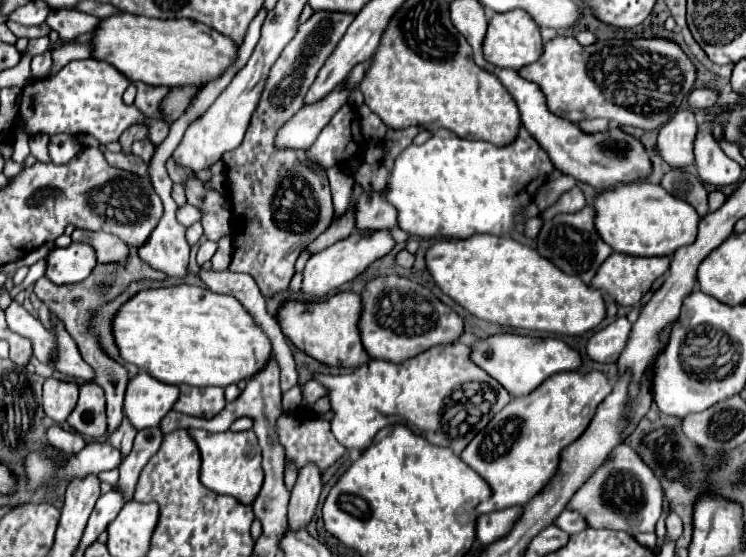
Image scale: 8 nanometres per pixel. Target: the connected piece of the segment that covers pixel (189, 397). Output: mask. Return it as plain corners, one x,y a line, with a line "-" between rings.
180,386
180,398
176,400
176,412
198,416
198,418
214,418
226,406
224,390
222,388
194,388
194,386

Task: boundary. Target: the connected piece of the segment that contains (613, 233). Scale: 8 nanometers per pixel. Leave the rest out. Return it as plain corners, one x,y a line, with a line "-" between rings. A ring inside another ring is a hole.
636,182
630,186
616,186
602,192
594,200
596,228
614,252
632,256
670,256
678,248
694,244
700,216
690,204
670,196
662,186
650,182

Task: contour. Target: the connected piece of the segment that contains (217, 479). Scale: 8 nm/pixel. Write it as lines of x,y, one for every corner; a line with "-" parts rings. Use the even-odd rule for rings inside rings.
188,430
188,434
194,438
194,442
200,448
200,454
202,454
200,480
206,484
206,488
218,494
234,496
242,504
252,504
264,480
262,452
258,448
258,438
254,436
254,432
252,430
244,430
244,432
226,430
220,434
210,434
206,430

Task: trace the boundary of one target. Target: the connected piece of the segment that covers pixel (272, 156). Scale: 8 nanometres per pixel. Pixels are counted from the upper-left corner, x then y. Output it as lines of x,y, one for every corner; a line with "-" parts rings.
314,12
298,26
296,36
286,44
280,58
270,68
258,108
254,110
242,144
222,156
232,206
230,236
234,254
230,270
250,274
264,298
286,292
290,278
294,276
296,258
306,244
324,232
334,216
326,172
310,162
306,150
278,148
274,140
282,124
286,124
286,120
304,106
304,96
318,76
318,70
334,52
352,20
354,16
342,12

